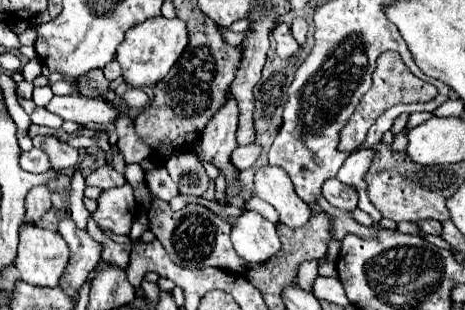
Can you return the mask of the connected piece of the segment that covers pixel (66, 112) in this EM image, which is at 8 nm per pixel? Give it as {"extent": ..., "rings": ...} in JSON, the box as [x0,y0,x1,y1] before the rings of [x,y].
{"extent":[47,97,117,125],"rings":[[[53,97],[47,111],[59,115],[63,121],[77,121],[81,125],[89,121],[109,123],[117,117],[117,107],[111,107],[101,97]]]}

